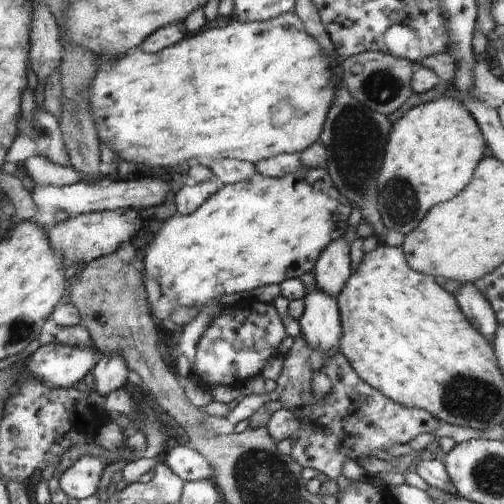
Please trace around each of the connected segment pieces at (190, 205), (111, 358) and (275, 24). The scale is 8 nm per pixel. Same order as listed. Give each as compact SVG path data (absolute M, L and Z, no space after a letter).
M217 180L202 183L190 182L185 185L176 192L176 198L174 198L178 208L177 214L192 214L199 210L221 187L222 185Z
M111 353L102 355L99 363L94 368L94 390L106 398L112 390L125 387L128 383L125 359L121 353Z
M289 11L285 15L276 16L275 19L260 22L243 22L234 17L228 26L218 27L209 25L202 31L193 35L186 35L180 43L166 48L158 53L148 53L140 48L121 56L112 58L110 62L102 64L94 74L94 80L88 88L88 108L95 120L96 134L100 143L114 148L124 160L134 164L148 164L158 168L174 168L182 162L188 162L190 158L208 158L208 160L222 160L224 158L237 159L249 164L262 163L284 153L300 153L306 151L312 144L319 141L324 124L336 92L336 82L340 80L334 76L334 70L330 68L330 58L323 53L319 42L304 30L303 22L294 13Z

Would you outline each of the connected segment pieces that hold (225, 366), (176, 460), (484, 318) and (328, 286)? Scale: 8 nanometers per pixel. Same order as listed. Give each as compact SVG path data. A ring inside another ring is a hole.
M270 302L270 318L260 312L252 312L246 306L226 305L219 316L212 320L205 329L202 337L198 340L194 366L194 376L202 386L208 384L219 384L234 386L236 380L244 380L250 376L256 376L262 372L266 360L274 354L276 346L284 340L284 324Z
M174 446L163 454L162 461L176 473L180 480L213 480L214 470L198 452L189 446Z
M474 283L464 284L455 295L464 317L471 322L476 332L480 332L488 341L494 340L494 332L498 328L496 316L486 298L478 292Z
M343 236L328 244L313 269L316 275L314 287L323 290L327 296L338 297L352 274L350 252L351 245Z

